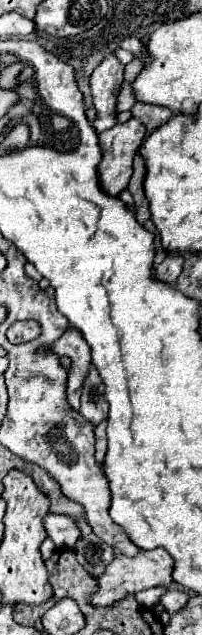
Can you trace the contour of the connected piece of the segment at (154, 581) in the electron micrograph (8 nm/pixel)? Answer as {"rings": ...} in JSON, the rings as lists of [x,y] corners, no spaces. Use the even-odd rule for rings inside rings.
{"rings":[[[152,549],[152,551],[140,551],[136,557],[126,557],[126,555],[116,555],[112,563],[106,567],[102,575],[96,577],[98,581],[98,591],[90,597],[90,605],[94,607],[112,607],[118,601],[122,601],[130,593],[138,593],[142,589],[150,587],[168,587],[172,581],[172,571],[174,563],[170,555],[166,555],[166,549]]]}

